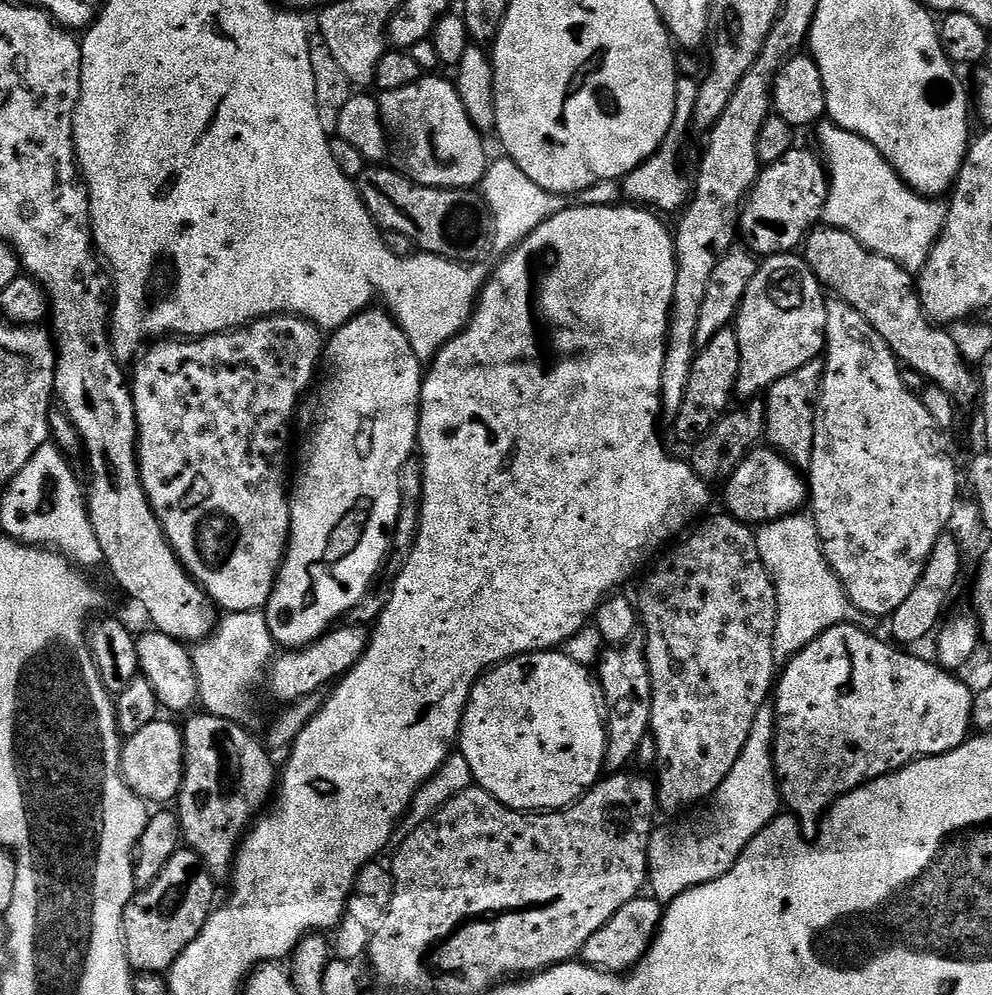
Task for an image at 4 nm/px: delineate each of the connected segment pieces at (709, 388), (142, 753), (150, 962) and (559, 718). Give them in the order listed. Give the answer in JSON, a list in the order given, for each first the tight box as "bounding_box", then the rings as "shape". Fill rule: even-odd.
[{"bounding_box":[674,326,739,446],"shape":[[[732,326],[714,334],[714,338],[710,338],[710,342],[706,342],[706,346],[697,351],[685,398],[682,399],[682,408],[674,423],[676,436],[682,443],[695,446],[720,421],[720,417],[729,411],[736,390],[739,361],[738,338],[736,329]]]},{"bounding_box":[120,718,184,806],"shape":[[[157,718],[138,734],[124,740],[124,749],[120,759],[120,769],[124,775],[126,786],[134,790],[134,794],[149,805],[164,806],[167,800],[175,801],[180,794],[184,781],[184,749],[182,747],[182,732],[165,718]]]},{"bounding_box":[124,846,217,973],"shape":[[[182,846],[162,866],[162,874],[150,882],[148,888],[142,888],[132,897],[132,901],[126,906],[124,911],[124,945],[126,946],[126,958],[130,966],[137,973],[141,972],[159,972],[167,973],[168,969],[174,966],[174,962],[198,938],[202,926],[206,926],[208,916],[211,914],[216,900],[217,881],[212,875],[212,871],[202,862],[202,858],[191,848]]]},{"bounding_box":[458,650,608,812],"shape":[[[562,650],[550,652],[527,652],[496,665],[489,672],[485,672],[472,687],[472,693],[468,699],[468,705],[464,711],[464,717],[460,723],[458,737],[458,752],[464,755],[468,768],[477,785],[485,788],[498,802],[502,802],[507,808],[514,808],[517,812],[535,812],[541,810],[563,810],[576,803],[589,788],[592,788],[601,779],[605,771],[604,752],[608,749],[608,734],[606,731],[606,716],[602,711],[602,696],[598,691],[597,681],[593,673],[587,668],[578,666],[578,662],[570,662]]]}]

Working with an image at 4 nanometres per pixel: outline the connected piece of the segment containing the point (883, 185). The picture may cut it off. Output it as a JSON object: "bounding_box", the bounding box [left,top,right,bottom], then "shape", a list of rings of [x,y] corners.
{"bounding_box":[816,122,948,273],"shape":[[[831,122],[821,123],[816,130],[816,140],[821,148],[819,151],[822,153],[822,159],[830,177],[828,201],[824,207],[823,219],[831,227],[846,230],[851,236],[858,238],[858,242],[874,254],[882,254],[898,262],[910,273],[921,272],[930,258],[932,247],[936,245],[936,240],[940,237],[940,231],[944,228],[948,217],[947,203],[936,198],[922,196],[913,188],[908,187],[904,179],[884,161],[882,154],[878,154],[873,144],[866,142],[858,134],[850,134]]]}

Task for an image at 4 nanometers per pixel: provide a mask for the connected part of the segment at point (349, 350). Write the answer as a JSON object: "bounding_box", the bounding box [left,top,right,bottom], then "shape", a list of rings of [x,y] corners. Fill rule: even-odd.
{"bounding_box":[263,306,425,650],"shape":[[[369,306],[359,312],[350,322],[335,329],[327,337],[322,357],[322,371],[318,376],[318,383],[311,389],[310,395],[301,403],[298,409],[298,440],[300,436],[300,453],[294,456],[294,479],[290,484],[290,534],[288,535],[288,550],[284,554],[284,562],[280,565],[280,573],[276,576],[276,584],[266,607],[263,609],[266,622],[270,626],[270,634],[277,645],[288,650],[303,648],[320,639],[337,623],[339,618],[347,617],[348,612],[368,593],[374,581],[381,575],[384,561],[390,551],[390,541],[397,531],[400,522],[400,471],[408,459],[413,459],[417,451],[416,435],[420,421],[420,391],[424,385],[425,369],[422,362],[414,354],[406,334],[396,320],[383,307]]]}

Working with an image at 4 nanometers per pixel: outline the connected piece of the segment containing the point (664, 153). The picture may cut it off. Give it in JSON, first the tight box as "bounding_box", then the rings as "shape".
{"bounding_box":[622,75,700,206],"shape":[[[681,75],[676,82],[676,109],[674,110],[674,120],[672,129],[666,134],[662,146],[646,162],[639,164],[633,172],[626,174],[622,181],[624,187],[625,201],[635,202],[644,206],[652,199],[656,204],[680,204],[687,205],[690,199],[690,180],[684,177],[684,172],[680,169],[680,155],[684,152],[684,143],[688,140],[688,132],[692,128],[692,115],[694,114],[694,102],[700,93],[700,85],[694,79]]]}

